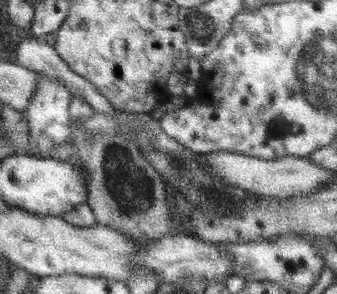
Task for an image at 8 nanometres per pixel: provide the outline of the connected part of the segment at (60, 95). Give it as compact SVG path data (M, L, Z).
M37 73L36 88L31 101L26 107L26 120L30 133L30 145L28 145L27 155L35 157L50 157L50 151L64 141L71 139L73 116L69 111L69 104L72 100L67 86L57 78L51 79L49 76Z

